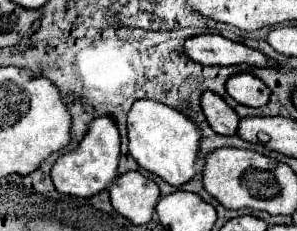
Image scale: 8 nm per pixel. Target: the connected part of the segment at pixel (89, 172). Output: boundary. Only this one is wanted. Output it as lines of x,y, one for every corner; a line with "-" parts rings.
98,117
98,119
92,121
90,131
80,141
80,145
72,153
62,155
54,163
52,181
54,181
54,185
56,185
56,189
60,193
66,193
66,195
72,195
72,197
94,197
94,195
98,195
100,191
104,191
104,189
108,189
112,185
112,181
114,181
116,173
118,173
116,171
118,169
118,159
120,159
120,133
118,133
118,129
116,129
116,125
114,125
114,121
110,117

